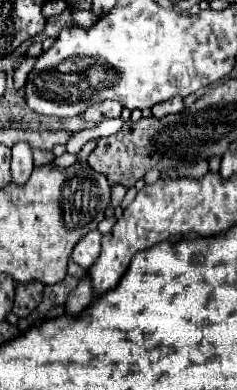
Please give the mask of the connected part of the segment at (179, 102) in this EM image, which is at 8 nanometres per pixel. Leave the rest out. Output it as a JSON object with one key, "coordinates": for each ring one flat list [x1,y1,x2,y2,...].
{"coordinates":[[173,97,171,101,163,101,159,105,155,105,151,111,153,111,153,117,167,117,167,115,175,115,183,109,183,99,181,97]]}

